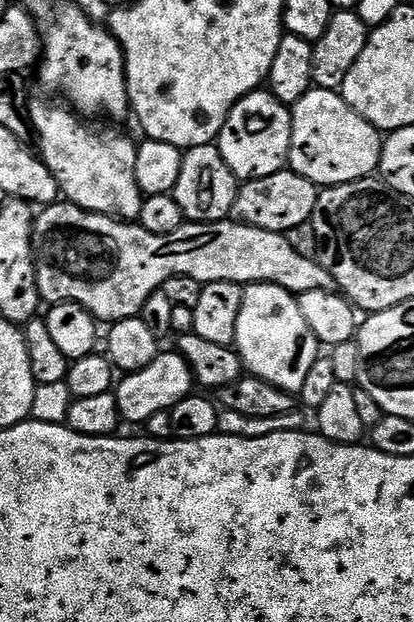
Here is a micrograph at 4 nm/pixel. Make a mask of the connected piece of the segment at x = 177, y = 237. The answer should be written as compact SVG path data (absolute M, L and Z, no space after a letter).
M59 201L43 206L37 212L34 221L34 268L36 269L36 281L38 282L38 293L43 300L47 299L47 304L56 303L79 303L84 309L88 309L88 313L93 315L95 320L101 321L106 325L118 323L121 319L133 319L141 316L142 307L148 301L148 297L152 297L154 292L161 289L164 281L168 281L168 277L180 277L187 275L202 284L219 283L220 281L228 281L229 283L241 283L249 285L252 283L275 283L277 287L282 287L290 292L291 295L297 297L308 293L312 289L324 289L325 291L338 291L336 281L332 277L332 273L328 273L328 269L324 269L318 264L317 259L309 259L308 257L300 257L300 253L296 253L296 249L292 249L292 245L288 245L285 234L277 231L265 231L264 229L256 229L250 227L246 223L237 221L223 221L221 223L191 223L183 222L180 229L176 229L176 233L168 233L167 235L157 235L156 233L148 233L148 229L144 229L137 222L123 221L112 215L97 215L91 211L85 211L77 207L75 203L67 203Z

